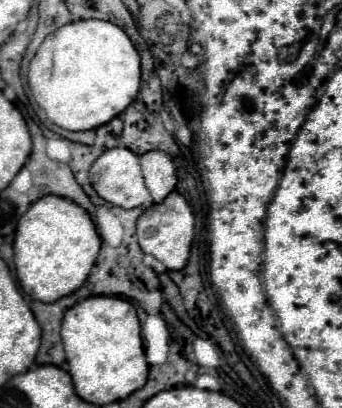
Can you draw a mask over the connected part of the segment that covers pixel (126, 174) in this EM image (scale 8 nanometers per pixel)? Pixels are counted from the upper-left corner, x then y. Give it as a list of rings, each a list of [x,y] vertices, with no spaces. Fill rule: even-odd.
[[[111,148],[105,150],[91,166],[89,172],[89,182],[93,186],[93,190],[109,204],[119,206],[119,208],[137,208],[137,206],[145,206],[149,202],[149,190],[143,184],[143,176],[141,176],[141,166],[139,166],[139,156],[133,154],[129,148]]]

